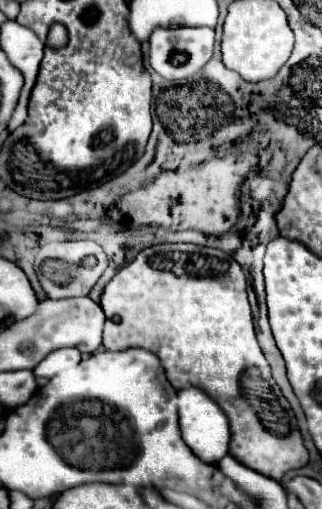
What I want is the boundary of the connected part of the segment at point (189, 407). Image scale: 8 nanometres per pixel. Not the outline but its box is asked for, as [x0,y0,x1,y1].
[178,387,230,463]

